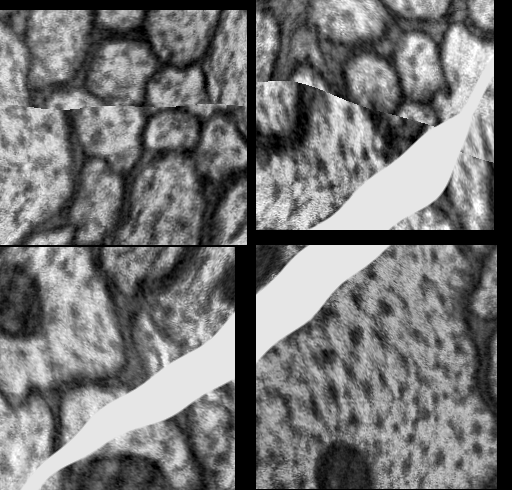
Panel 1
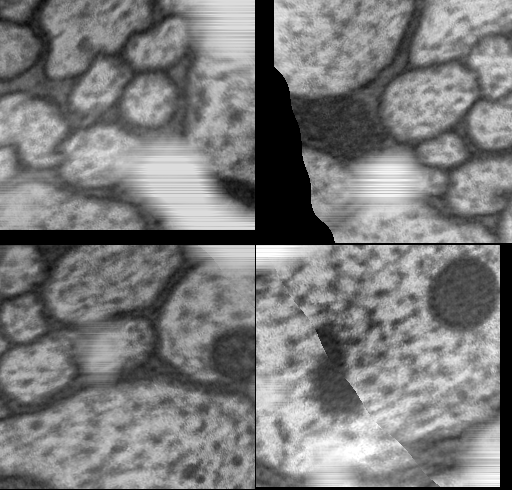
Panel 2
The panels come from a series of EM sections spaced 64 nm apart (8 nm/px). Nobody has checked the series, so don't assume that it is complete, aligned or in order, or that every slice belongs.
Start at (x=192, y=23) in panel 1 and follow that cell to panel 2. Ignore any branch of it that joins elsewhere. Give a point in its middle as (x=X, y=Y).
(x=418, y=103)

